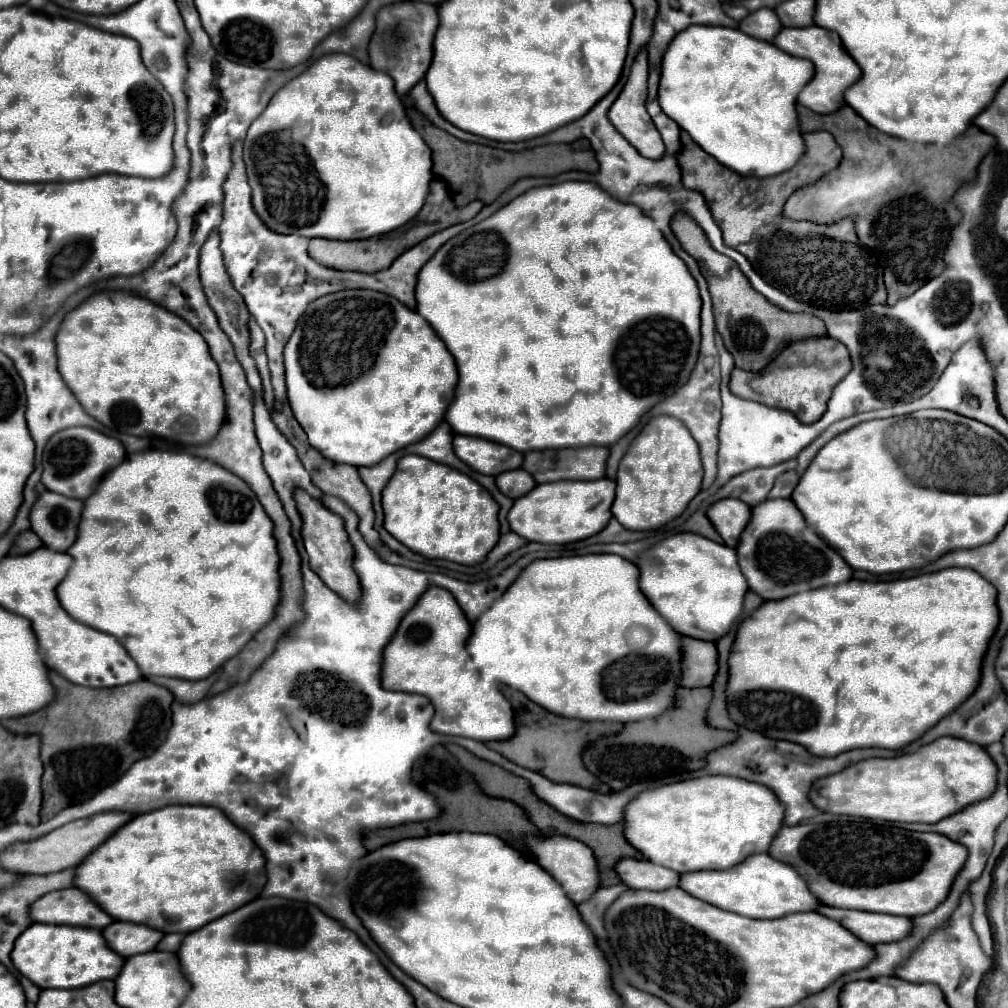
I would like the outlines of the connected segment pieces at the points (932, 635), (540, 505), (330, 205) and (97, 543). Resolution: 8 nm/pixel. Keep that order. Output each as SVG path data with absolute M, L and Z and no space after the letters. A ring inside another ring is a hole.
M949 568L933 574L919 574L913 578L901 578L891 582L863 582L849 580L835 588L817 588L815 592L803 592L791 596L791 600L775 600L759 606L739 626L737 640L729 656L729 684L727 684L727 710L729 716L749 730L761 732L777 740L789 740L805 746L817 756L837 756L855 748L887 748L901 750L931 730L941 718L949 716L963 700L967 700L979 684L981 666L989 640L999 626L999 606L995 586L971 568Z
M609 478L591 482L561 480L537 484L527 496L515 500L507 520L511 524L511 530L529 542L571 544L601 532L609 524L609 520L613 518L611 516L613 500L615 500L615 482Z
M325 54L319 60L313 62L309 70L305 70L301 76L287 82L269 102L269 106L263 110L261 116L257 116L247 132L247 138L243 142L243 156L247 164L249 174L249 186L253 188L253 208L259 214L259 218L279 234L297 234L307 238L329 238L329 240L365 240L371 236L393 232L401 226L405 226L409 220L417 216L417 212L423 208L429 182L431 182L431 148L423 140L423 136L413 128L405 106L401 98L397 96L393 88L393 80L387 72L373 70L371 66L359 62L357 58L349 54Z
M145 450L137 454L129 454L119 468L113 468L99 484L99 488L83 502L83 520L79 524L79 540L71 546L69 554L73 556L73 566L67 572L67 578L57 588L57 596L65 612L81 624L87 624L95 630L115 636L127 648L129 656L137 662L141 674L145 678L151 676L169 676L183 680L203 680L213 674L223 662L233 658L243 650L243 646L275 618L275 608L281 596L281 576L279 576L279 552L277 540L273 536L273 522L265 514L257 496L251 488L239 480L235 474L225 468L199 460L187 452L167 452L167 450Z

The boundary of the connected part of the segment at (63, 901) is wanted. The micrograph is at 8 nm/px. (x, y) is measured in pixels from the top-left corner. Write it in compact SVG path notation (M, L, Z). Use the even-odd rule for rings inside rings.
M65 888L41 896L39 902L31 906L31 918L35 922L51 924L71 924L71 926L89 926L103 930L115 922L105 910L101 910L87 892L79 888Z

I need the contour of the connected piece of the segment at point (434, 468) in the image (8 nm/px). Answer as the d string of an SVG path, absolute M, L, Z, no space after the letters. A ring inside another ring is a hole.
M407 454L383 490L385 530L409 550L425 558L441 558L465 566L481 564L499 542L499 504L473 478L429 458Z

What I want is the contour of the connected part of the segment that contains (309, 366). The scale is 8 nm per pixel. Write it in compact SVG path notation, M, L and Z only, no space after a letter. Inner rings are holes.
M341 290L335 294L321 296L319 300L311 302L303 316L297 322L297 328L293 336L289 338L285 346L285 378L287 378L287 398L293 408L293 414L301 428L305 430L309 444L317 448L327 460L333 460L337 464L351 464L351 466L371 466L379 464L379 460L387 458L391 452L397 452L409 444L415 444L423 438L427 438L443 420L457 386L457 368L451 352L443 344L443 340L435 334L435 330L419 316L415 310L409 310L405 304L395 300L393 296L375 292L375 290Z

